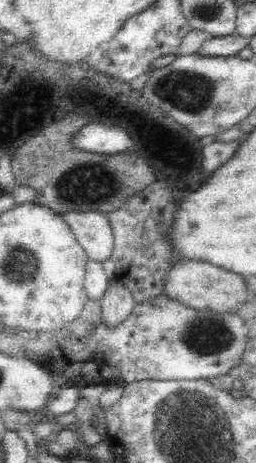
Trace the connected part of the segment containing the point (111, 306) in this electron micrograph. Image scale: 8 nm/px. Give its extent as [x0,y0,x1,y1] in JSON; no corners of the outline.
[100,280,137,329]

